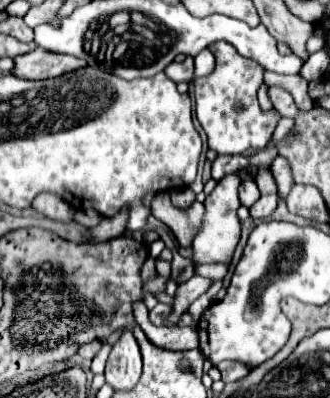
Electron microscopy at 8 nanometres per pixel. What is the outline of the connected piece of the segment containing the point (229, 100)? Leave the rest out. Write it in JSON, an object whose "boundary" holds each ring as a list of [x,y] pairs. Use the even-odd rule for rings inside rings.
{"boundary":[[[223,41],[215,43],[209,47],[209,51],[215,55],[215,69],[213,73],[209,73],[207,77],[199,77],[193,81],[193,87],[195,87],[195,99],[197,99],[197,105],[195,105],[195,115],[201,123],[201,127],[205,129],[207,137],[209,137],[209,143],[211,143],[211,149],[221,153],[221,133],[223,133],[223,125],[225,125],[225,119],[227,119],[227,113],[249,113],[247,117],[251,117],[251,125],[277,125],[281,115],[279,111],[275,109],[269,109],[269,111],[263,111],[257,103],[257,89],[259,85],[263,83],[263,67],[243,55],[237,53],[237,49],[233,45],[227,45]],[[235,103],[243,103],[245,111],[237,111],[233,109]]]}

